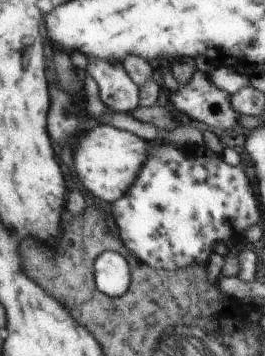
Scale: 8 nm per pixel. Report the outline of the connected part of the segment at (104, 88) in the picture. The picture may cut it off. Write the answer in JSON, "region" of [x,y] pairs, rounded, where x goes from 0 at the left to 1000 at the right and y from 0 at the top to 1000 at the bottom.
{"region":[[[328,166],[325,205],[370,242],[370,270],[404,306],[479,317],[513,303],[521,242],[475,208],[453,177]]]}

